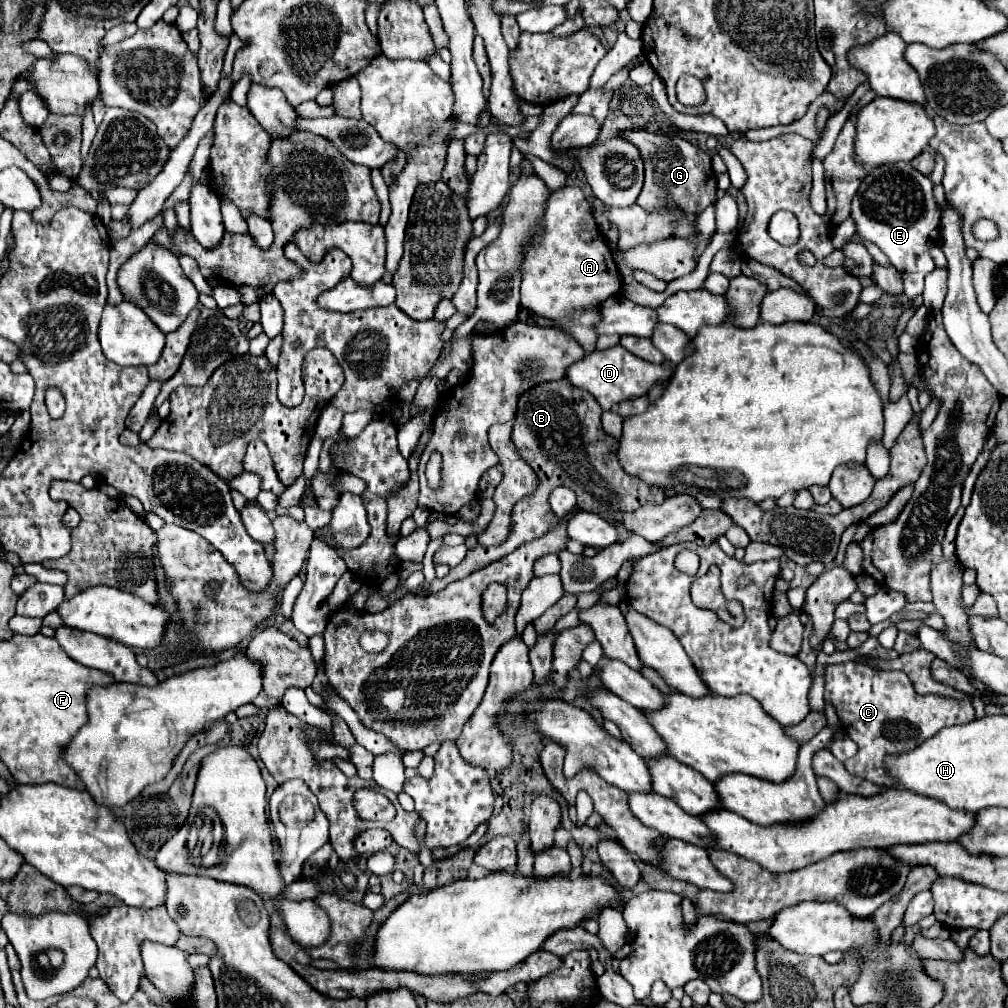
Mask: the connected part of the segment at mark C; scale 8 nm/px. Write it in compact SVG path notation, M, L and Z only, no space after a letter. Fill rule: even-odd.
M854 661L824 667L824 699L834 705L842 729L858 745L858 753L844 761L844 767L866 781L876 785L888 785L882 759L886 753L902 753L924 743L936 731L962 725L974 719L974 707L970 703L958 703L940 695L920 695L912 687L912 681L904 671L896 669L872 669Z

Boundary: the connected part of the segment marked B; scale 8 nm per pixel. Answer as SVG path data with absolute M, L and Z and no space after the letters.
M566 377L564 381L560 379L552 383L540 383L520 395L516 425L512 429L512 443L516 445L518 455L536 471L538 487L536 491L532 491L532 495L526 495L512 509L510 533L504 543L486 549L470 549L466 557L448 573L446 579L434 579L434 583L430 585L430 593L444 589L448 583L462 579L476 569L484 569L496 559L512 553L522 543L530 543L552 531L552 527L556 527L556 515L548 505L548 495L554 487L570 487L578 497L578 509L592 511L602 519L608 519L608 523L612 523L618 531L618 543L626 541L632 531L628 531L624 523L616 519L616 513L632 513L644 503L660 503L660 499L666 499L666 493L662 489L648 487L644 481L626 475L620 469L618 459L612 453L616 441L614 437L604 433L600 413L602 407L596 403L596 399L588 391L574 389Z

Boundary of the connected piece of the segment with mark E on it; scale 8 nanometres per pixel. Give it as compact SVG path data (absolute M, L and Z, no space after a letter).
M886 163L874 167L862 181L852 201L852 219L856 233L878 245L890 263L900 271L904 295L914 299L924 289L924 277L934 269L930 247L940 237L940 213L932 197L932 183L910 163Z

